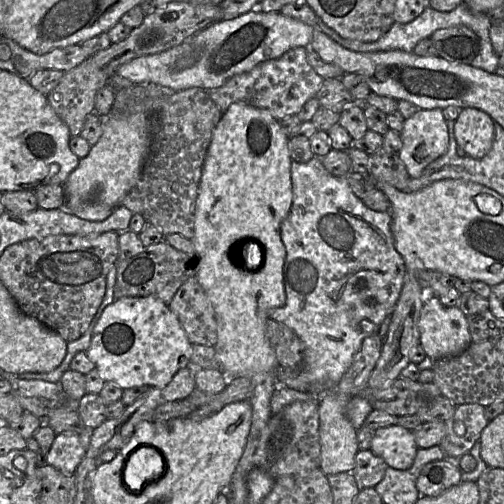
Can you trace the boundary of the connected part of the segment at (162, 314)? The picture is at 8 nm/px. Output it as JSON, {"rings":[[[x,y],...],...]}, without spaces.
{"rings":[[[143,296],[123,297],[109,304],[93,329],[90,346],[85,352],[104,382],[124,390],[164,387],[180,369],[189,366],[191,348],[184,329],[169,307],[154,296]]]}

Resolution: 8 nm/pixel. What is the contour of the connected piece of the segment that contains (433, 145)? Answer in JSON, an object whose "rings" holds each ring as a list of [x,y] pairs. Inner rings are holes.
{"rings":[[[442,109],[418,110],[410,118],[405,119],[400,135],[402,147],[398,156],[410,178],[420,177],[429,164],[447,152],[449,132]]]}

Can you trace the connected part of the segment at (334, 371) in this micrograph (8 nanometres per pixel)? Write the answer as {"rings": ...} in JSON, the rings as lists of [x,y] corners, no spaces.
{"rings":[[[313,157],[307,163],[291,163],[292,206],[280,225],[286,249],[283,267],[286,302],[270,313],[271,320],[293,330],[305,346],[305,358],[299,370],[284,370],[278,366],[278,385],[305,393],[313,383],[330,383],[332,389],[337,387],[363,340],[378,334],[381,324],[391,315],[407,274],[405,261],[394,246],[391,212],[368,209],[342,178],[326,171],[319,158]]]}

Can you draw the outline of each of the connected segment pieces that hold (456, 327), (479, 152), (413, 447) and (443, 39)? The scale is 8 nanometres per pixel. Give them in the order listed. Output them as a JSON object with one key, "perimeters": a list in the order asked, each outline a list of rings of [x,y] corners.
{"perimeters":[[[[437,297],[425,302],[418,329],[420,346],[434,361],[459,355],[472,343],[467,316],[458,307],[443,306]]],[[[462,108],[454,123],[457,145],[467,156],[483,158],[493,146],[495,121],[477,108]]],[[[393,425],[380,428],[373,433],[369,450],[381,457],[387,468],[408,470],[414,462],[418,447],[413,432]]],[[[466,26],[437,30],[429,39],[435,44],[437,57],[450,62],[471,65],[480,52],[479,37]]]]}

